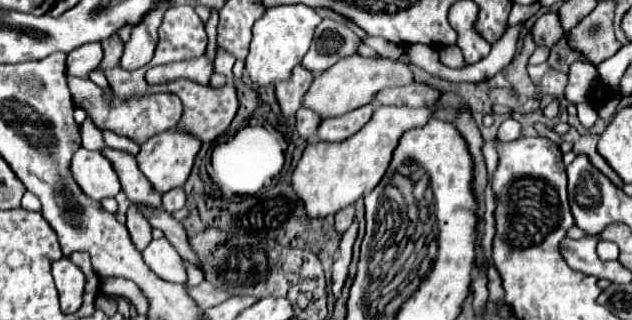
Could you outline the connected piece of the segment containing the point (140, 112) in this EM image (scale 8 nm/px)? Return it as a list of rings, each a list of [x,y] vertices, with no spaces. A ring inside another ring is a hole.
[[[68,76],[68,88],[72,92],[72,98],[76,102],[80,102],[88,110],[88,114],[92,116],[92,120],[94,120],[94,124],[98,128],[114,130],[120,136],[128,136],[136,144],[144,144],[144,140],[148,140],[150,136],[160,134],[160,132],[172,128],[180,120],[180,114],[182,114],[182,102],[180,102],[178,96],[172,96],[172,94],[154,94],[154,96],[130,98],[130,100],[112,98],[112,102],[108,104],[102,98],[102,90],[96,84],[92,86],[90,80]],[[92,90],[94,90],[94,96],[90,96]]]

